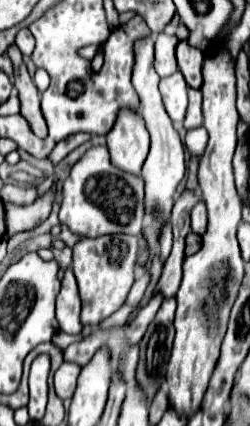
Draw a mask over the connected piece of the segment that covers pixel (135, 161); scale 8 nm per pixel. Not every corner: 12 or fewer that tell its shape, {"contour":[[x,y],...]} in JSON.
{"contour":[[121,108],[107,134],[111,162],[141,172],[149,132],[133,108]]}

